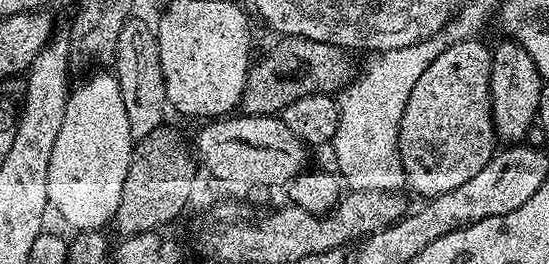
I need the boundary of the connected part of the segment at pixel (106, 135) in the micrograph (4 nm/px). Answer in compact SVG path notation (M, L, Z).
M109 71L90 76L82 85L75 87L64 110L64 122L60 122L60 134L56 134L56 146L52 146L48 162L47 198L49 207L59 212L74 230L102 230L115 219L120 206L120 194L124 190L124 178L128 178L130 155L135 141L128 126L128 113L118 80Z

